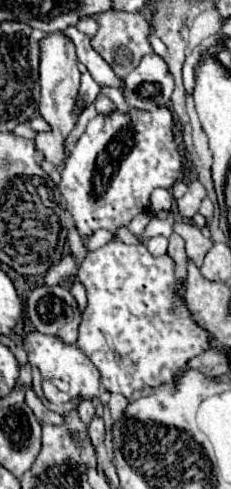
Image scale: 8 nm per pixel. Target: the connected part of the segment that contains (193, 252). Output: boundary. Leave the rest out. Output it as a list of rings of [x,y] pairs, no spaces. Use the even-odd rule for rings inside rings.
[[[178,221],[178,223],[174,225],[174,231],[184,237],[188,259],[192,259],[192,261],[200,267],[204,255],[206,255],[206,253],[212,249],[212,245],[214,245],[212,239],[204,237],[196,225],[186,223],[186,221]]]

